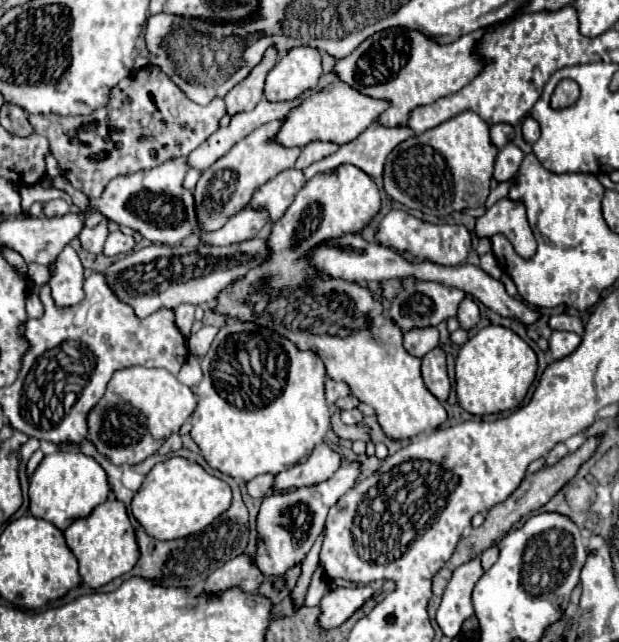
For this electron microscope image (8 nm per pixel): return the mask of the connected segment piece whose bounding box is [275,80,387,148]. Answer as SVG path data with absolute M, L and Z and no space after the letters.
M337 80L331 86L323 88L321 92L303 100L295 110L291 110L285 116L285 124L275 140L287 148L291 146L303 148L313 140L347 144L355 140L363 130L367 130L367 126L371 126L385 108L387 108L387 100L367 98L367 94L359 94L359 90L355 90L353 86L347 86L347 82Z

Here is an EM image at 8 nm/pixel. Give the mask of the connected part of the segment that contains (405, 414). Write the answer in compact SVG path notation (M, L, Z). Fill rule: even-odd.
M347 164L339 166L339 170L333 170L331 174L323 172L313 176L297 192L285 216L275 222L269 236L271 258L259 268L251 270L243 280L223 290L217 298L217 310L237 320L257 322L259 326L265 326L281 336L287 336L291 342L297 344L299 350L311 350L319 354L319 358L327 368L327 376L331 376L333 380L347 382L353 396L373 406L383 434L389 436L391 440L401 442L405 438L431 432L433 428L439 428L447 420L443 404L427 390L421 378L421 360L411 356L403 348L403 334L399 326L385 316L381 300L377 300L367 288L361 288L359 284L345 280L325 280L307 268L307 254L311 254L313 246L347 232L351 234L359 232L379 212L379 206L381 206L381 196L377 184L357 166Z

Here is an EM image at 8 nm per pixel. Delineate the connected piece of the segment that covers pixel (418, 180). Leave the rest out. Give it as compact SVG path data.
M461 112L455 118L401 142L385 162L383 186L385 192L411 210L423 212L427 218L443 218L451 212L465 208L479 208L489 196L489 182L493 178L493 164L497 158L497 148L489 140L489 126L475 112Z

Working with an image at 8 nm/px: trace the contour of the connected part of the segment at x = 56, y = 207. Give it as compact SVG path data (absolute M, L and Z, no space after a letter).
M51 200L51 202L47 202L45 206L45 216L47 218L55 218L55 216L65 216L67 212L69 212L69 204L65 202L65 200Z

